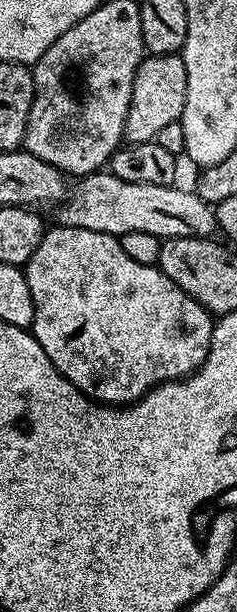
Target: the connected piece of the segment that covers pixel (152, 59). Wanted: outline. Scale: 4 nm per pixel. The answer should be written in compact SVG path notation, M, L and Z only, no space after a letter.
M179 54L171 56L146 55L135 74L131 90L131 106L127 112L124 139L131 144L156 141L159 130L180 120L183 102L187 98L187 70Z

